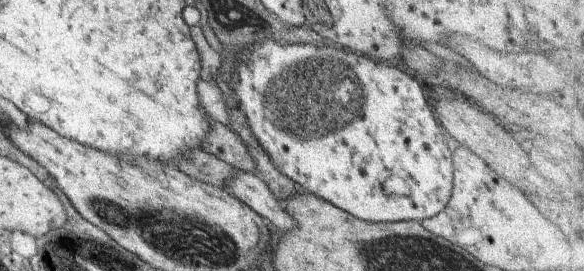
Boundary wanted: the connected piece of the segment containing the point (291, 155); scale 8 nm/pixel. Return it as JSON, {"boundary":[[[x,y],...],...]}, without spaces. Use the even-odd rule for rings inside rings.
{"boundary":[[[265,40],[265,46],[263,42],[256,42],[251,50],[243,49],[240,52],[240,61],[231,66],[235,75],[234,86],[227,88],[227,92],[237,100],[238,109],[246,116],[246,123],[250,126],[257,142],[260,142],[261,148],[269,154],[271,162],[278,170],[294,180],[299,188],[324,198],[361,220],[372,223],[422,221],[439,214],[447,206],[452,195],[454,185],[452,152],[443,143],[446,132],[433,117],[434,112],[431,112],[429,108],[427,98],[417,83],[417,77],[407,75],[397,69],[395,64],[353,52],[343,46],[338,47],[333,43],[327,42],[327,44],[329,48],[325,48],[325,45],[314,46],[310,43],[281,46],[275,40]]]}

